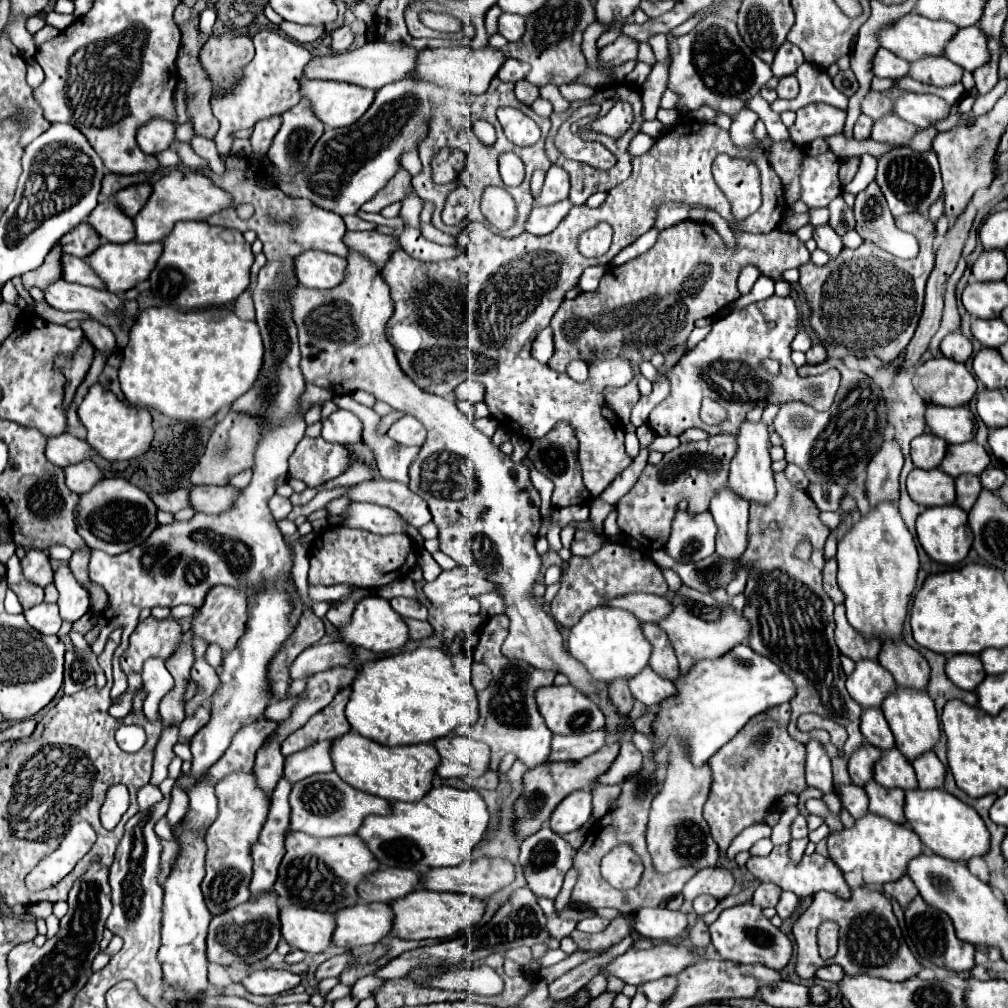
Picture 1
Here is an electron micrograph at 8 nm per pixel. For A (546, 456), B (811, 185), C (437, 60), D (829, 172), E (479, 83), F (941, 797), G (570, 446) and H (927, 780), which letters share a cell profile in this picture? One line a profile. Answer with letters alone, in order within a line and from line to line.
A G
B D
C E
F
H

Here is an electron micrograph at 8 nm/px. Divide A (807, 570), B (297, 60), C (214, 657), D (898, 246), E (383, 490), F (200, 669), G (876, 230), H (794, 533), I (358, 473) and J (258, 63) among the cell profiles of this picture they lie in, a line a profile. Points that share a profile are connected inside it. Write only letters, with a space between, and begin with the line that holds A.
A H
B J
C
D G
E
F
I

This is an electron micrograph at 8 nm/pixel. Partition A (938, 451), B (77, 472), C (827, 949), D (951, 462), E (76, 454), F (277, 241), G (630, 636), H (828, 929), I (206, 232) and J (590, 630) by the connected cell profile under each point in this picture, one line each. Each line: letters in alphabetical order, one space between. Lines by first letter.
A
B
C H
D
E
F
G J
I

